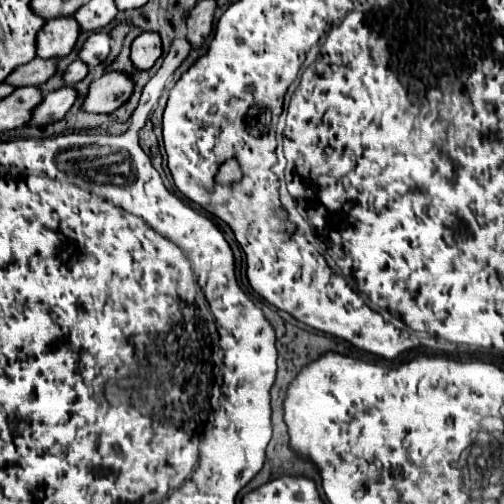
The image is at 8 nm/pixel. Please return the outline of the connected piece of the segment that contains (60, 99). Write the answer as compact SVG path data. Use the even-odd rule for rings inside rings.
M62 86L60 90L48 92L44 96L44 102L34 110L34 118L30 124L34 126L44 126L44 124L52 124L62 120L68 110L72 108L72 104L76 104L78 100L78 90L74 86Z

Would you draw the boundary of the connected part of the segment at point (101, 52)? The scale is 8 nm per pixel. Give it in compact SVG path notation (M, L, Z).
M108 32L90 34L90 38L84 42L84 46L80 50L80 60L84 60L88 66L96 66L96 64L104 62L110 52L110 42L112 42L112 38Z

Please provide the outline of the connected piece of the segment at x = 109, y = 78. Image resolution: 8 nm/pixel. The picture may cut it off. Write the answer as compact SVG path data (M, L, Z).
M110 70L102 78L90 84L90 92L84 102L84 108L88 112L110 114L122 104L126 104L126 100L132 96L132 90L134 90L134 80L130 74Z

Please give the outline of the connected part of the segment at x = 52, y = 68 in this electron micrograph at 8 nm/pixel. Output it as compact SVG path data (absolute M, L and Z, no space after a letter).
M34 58L32 62L18 66L6 78L6 82L16 88L18 86L42 86L44 82L48 82L56 74L56 64L58 64L58 58L50 58L50 60Z

